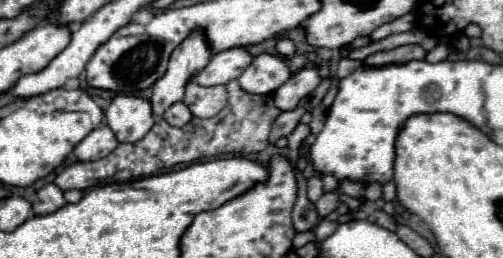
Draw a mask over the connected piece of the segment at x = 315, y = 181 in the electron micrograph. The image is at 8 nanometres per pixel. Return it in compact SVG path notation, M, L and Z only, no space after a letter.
M315 175L307 181L307 197L311 203L315 203L321 195L323 195L323 183L321 183L321 177Z

